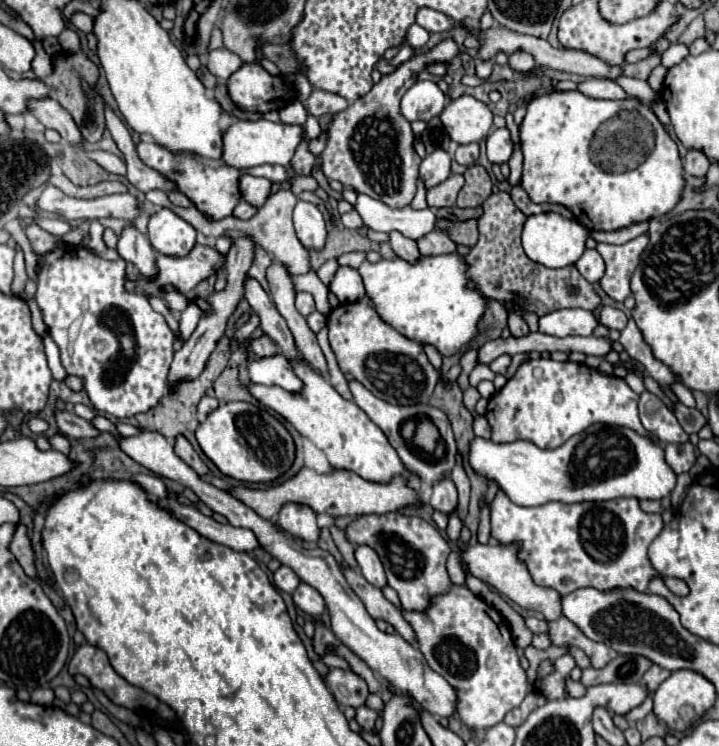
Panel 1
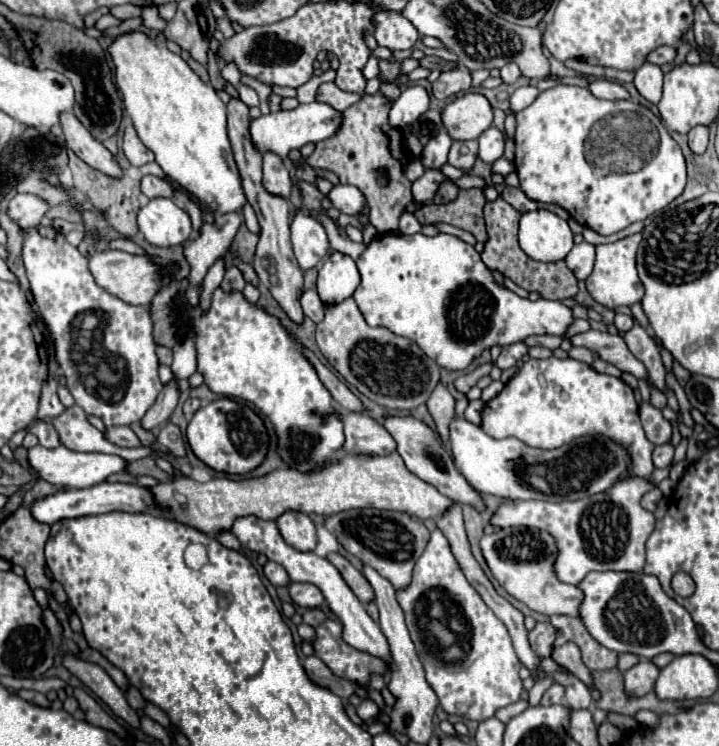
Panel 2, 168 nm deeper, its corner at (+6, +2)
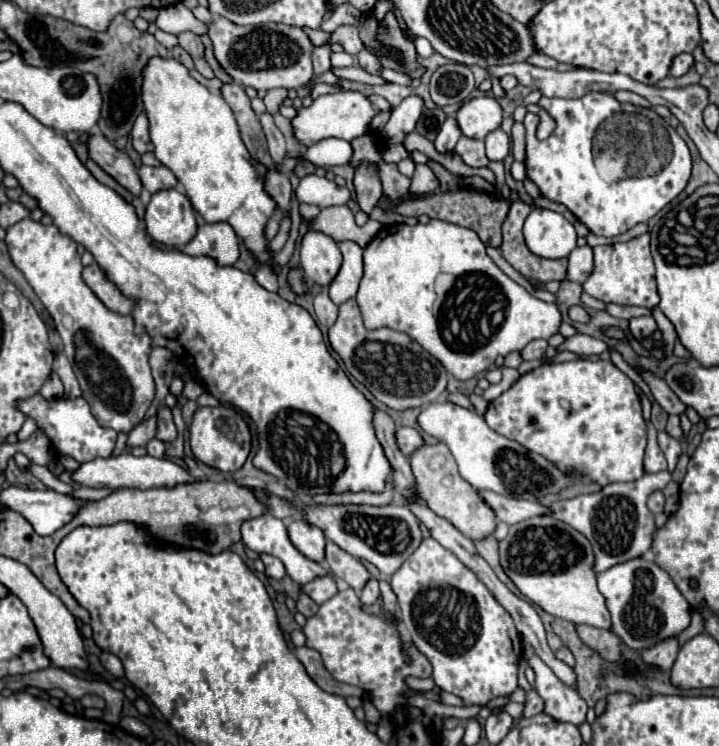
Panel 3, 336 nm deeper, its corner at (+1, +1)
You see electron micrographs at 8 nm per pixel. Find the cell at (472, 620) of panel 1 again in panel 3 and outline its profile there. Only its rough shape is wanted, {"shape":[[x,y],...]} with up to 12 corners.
{"shape":[[428,536],[390,578],[440,690],[518,688],[522,638]]}

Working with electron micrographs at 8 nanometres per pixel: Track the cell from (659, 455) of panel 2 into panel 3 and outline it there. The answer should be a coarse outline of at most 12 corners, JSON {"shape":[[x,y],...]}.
{"shape":[[647,424],[646,472],[666,470],[666,458],[658,446],[658,431]]}

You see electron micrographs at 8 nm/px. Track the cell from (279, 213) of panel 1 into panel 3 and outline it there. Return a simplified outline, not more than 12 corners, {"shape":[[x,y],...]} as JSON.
{"shape":[[272,114],[260,122],[268,140],[272,160],[282,166],[286,158],[286,138],[276,128]]}

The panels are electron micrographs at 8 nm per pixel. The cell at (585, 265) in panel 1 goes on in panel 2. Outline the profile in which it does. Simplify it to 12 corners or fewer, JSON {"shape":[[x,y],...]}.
{"shape":[[591,243],[573,245],[565,257],[577,279],[587,279],[595,247]]}

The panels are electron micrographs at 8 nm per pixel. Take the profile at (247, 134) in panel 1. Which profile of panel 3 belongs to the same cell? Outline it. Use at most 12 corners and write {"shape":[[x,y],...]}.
{"shape":[[362,92],[318,96],[290,120],[294,138],[362,136],[378,110]]}

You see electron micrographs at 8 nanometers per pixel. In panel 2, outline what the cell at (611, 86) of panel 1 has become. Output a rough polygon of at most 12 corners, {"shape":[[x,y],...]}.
{"shape":[[593,81],[589,91],[599,99],[629,99],[615,81]]}

